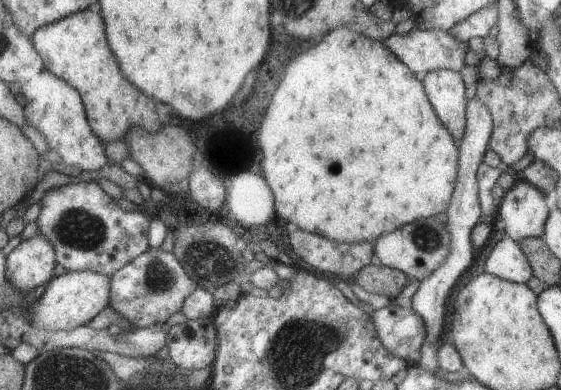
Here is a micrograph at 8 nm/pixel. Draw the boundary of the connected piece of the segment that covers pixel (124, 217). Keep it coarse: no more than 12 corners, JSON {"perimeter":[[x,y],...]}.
{"perimeter":[[90,176],[44,193],[35,222],[68,272],[110,277],[150,219]]}

